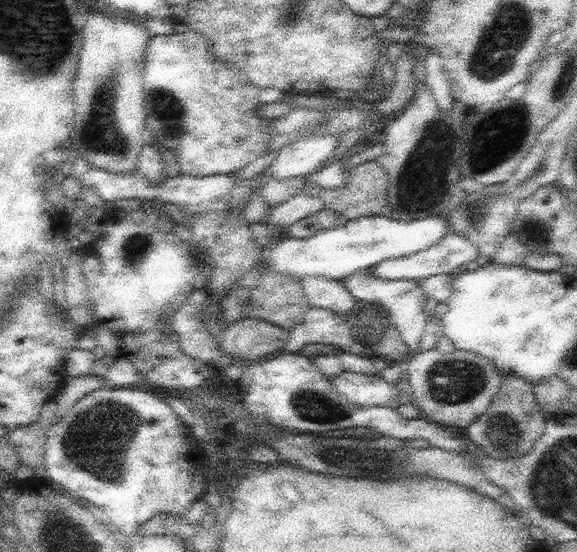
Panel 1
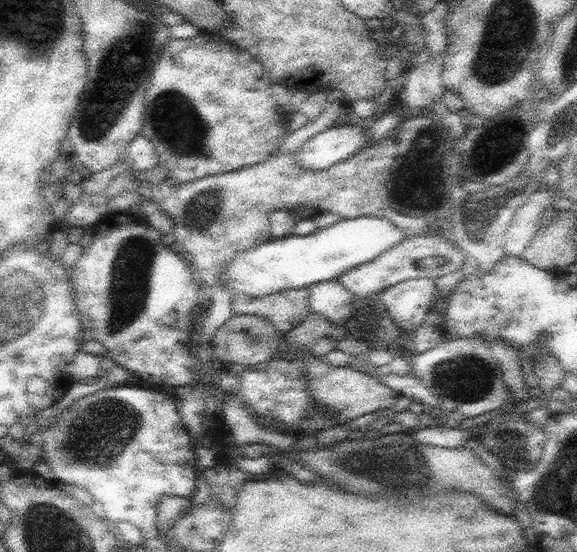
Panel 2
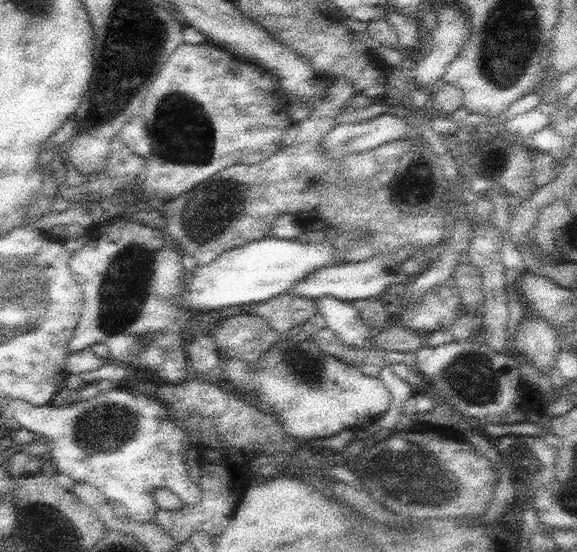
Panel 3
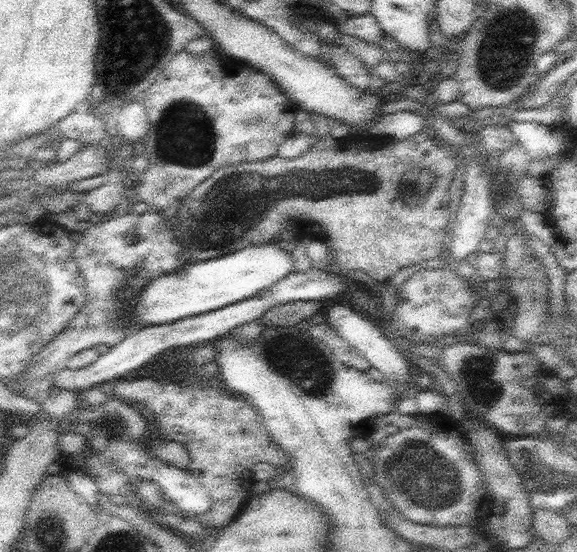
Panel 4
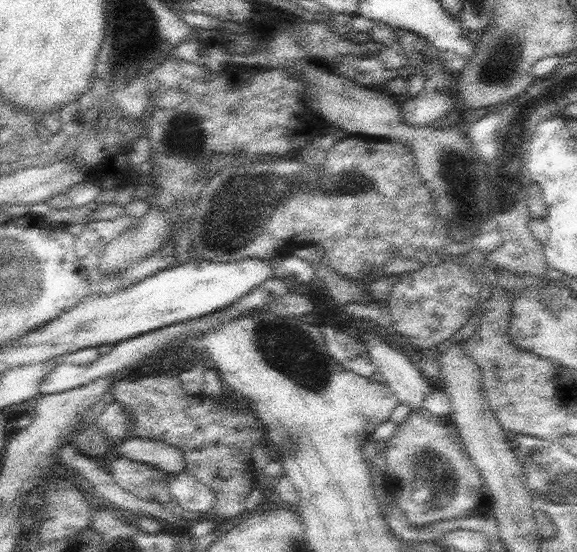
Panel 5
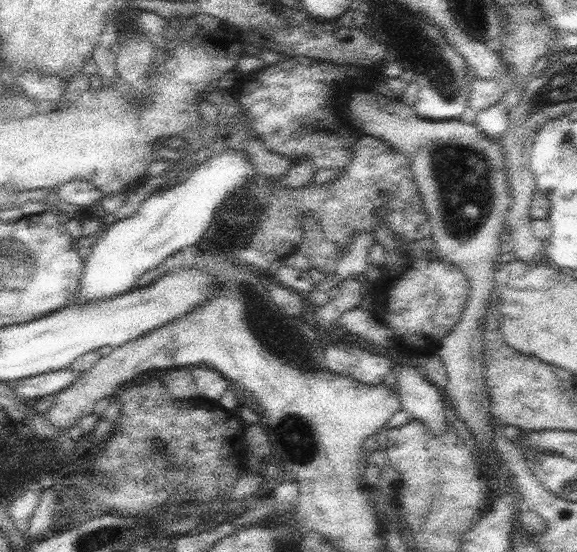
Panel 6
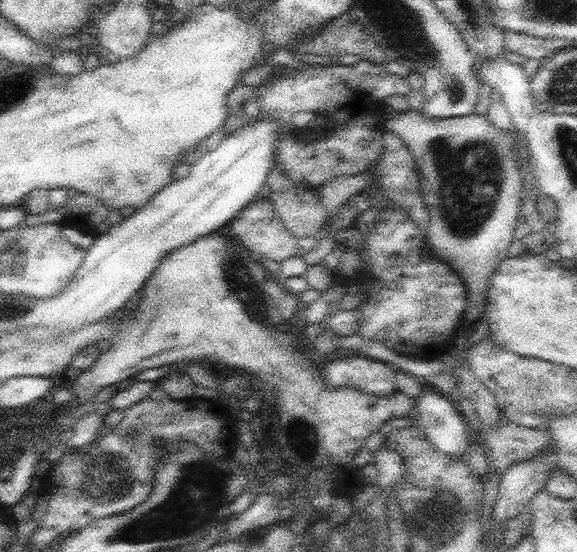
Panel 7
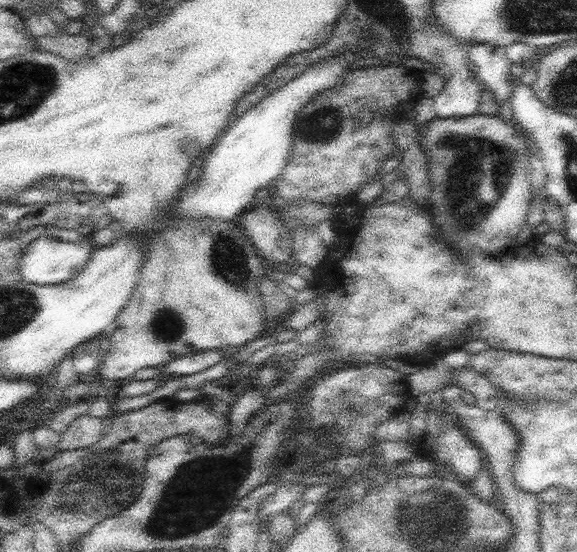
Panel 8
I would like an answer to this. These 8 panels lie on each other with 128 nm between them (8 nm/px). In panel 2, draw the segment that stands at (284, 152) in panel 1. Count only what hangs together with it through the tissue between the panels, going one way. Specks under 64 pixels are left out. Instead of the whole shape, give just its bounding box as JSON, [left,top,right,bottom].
[296,126,371,170]

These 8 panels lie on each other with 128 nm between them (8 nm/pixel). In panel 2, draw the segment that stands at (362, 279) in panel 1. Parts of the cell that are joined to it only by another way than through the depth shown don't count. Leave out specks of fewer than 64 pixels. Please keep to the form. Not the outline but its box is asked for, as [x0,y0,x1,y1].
[380,278,436,338]

